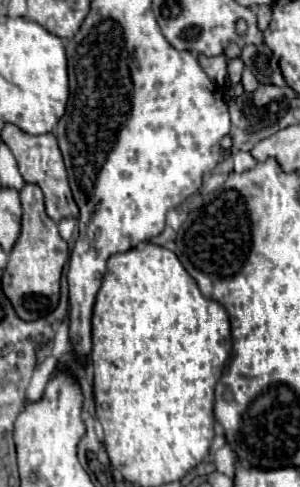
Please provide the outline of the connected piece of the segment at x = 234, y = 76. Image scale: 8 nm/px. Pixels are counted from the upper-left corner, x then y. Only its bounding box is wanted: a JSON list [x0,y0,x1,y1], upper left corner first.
[227,57,243,85]

